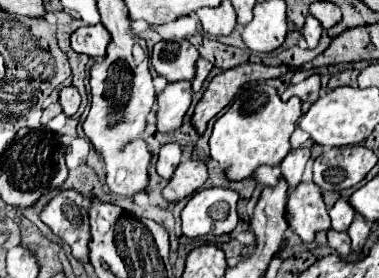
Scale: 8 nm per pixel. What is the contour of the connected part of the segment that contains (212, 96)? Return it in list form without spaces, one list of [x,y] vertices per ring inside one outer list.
[[[244,62],[236,68],[224,70],[218,76],[214,76],[210,80],[210,86],[206,88],[204,96],[196,104],[196,110],[194,110],[192,122],[198,130],[198,134],[202,134],[206,130],[206,124],[210,122],[210,118],[214,118],[226,104],[230,104],[230,100],[234,100],[234,96],[238,94],[238,90],[246,82],[278,78],[278,76],[284,76],[288,70],[292,70],[292,68],[286,66],[286,64],[282,64],[282,66],[264,66],[264,64]]]

